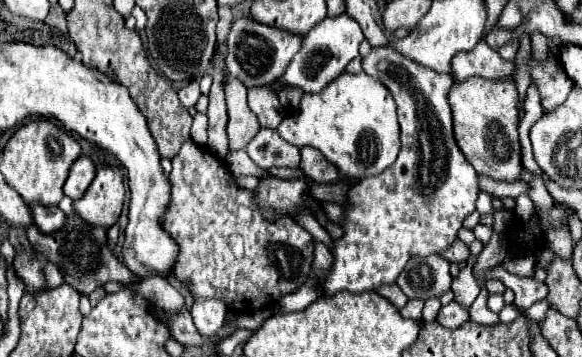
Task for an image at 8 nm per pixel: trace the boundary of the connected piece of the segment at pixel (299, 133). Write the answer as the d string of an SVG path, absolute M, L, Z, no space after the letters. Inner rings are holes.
M343 72L317 94L305 94L299 110L285 116L277 128L279 136L301 148L317 148L343 178L369 178L389 168L399 154L399 122L395 100L375 78Z

